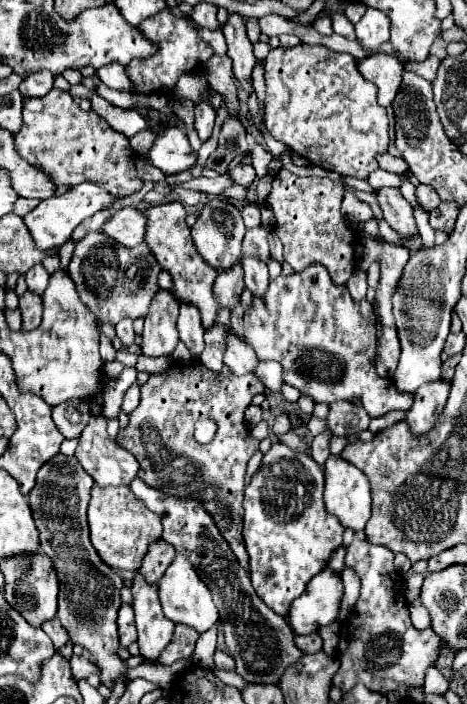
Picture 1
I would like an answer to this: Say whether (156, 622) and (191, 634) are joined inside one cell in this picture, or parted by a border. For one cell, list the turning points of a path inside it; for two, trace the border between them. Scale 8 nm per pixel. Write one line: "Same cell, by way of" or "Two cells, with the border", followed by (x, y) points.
Two cells, with the border (158, 662), (161, 653), (172, 641), (175, 624)

